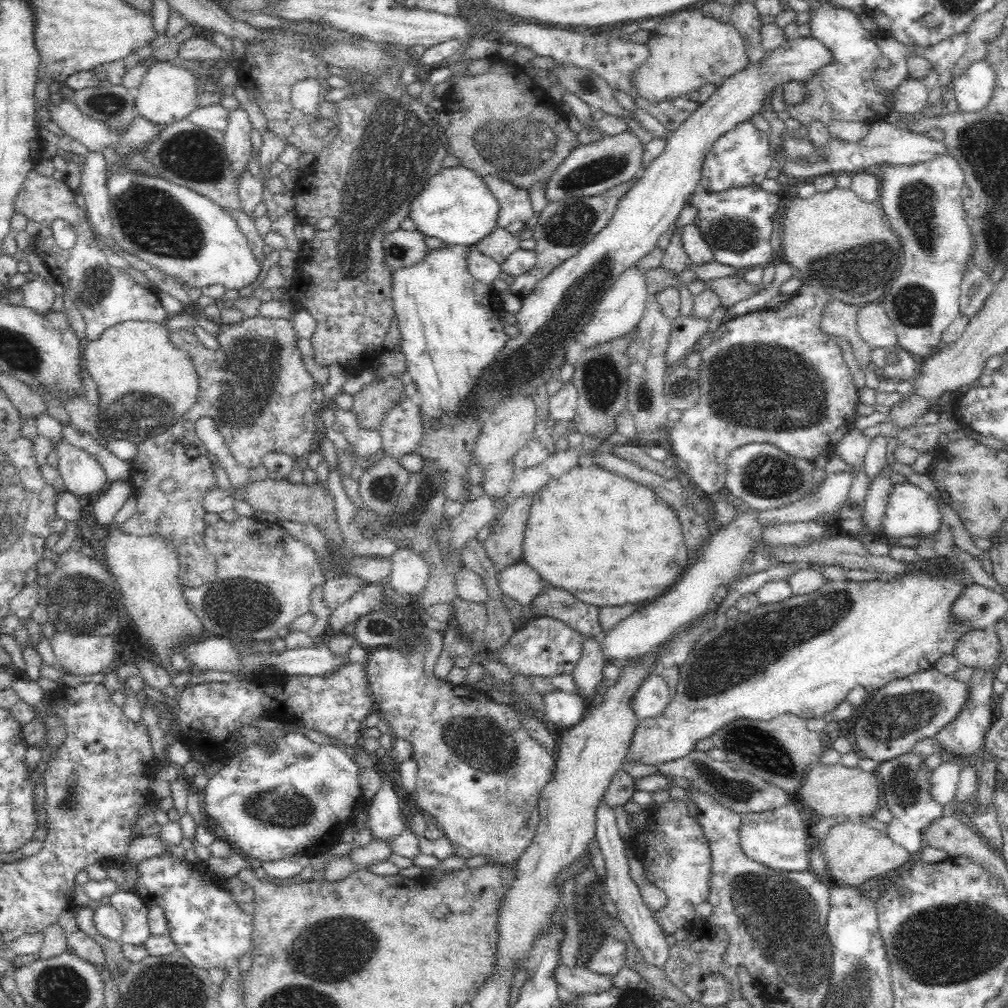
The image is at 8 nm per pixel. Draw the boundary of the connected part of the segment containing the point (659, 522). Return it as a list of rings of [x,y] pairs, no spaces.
[[[584,461],[565,472],[562,476],[548,481],[546,486],[543,486],[533,495],[529,513],[530,516],[528,516],[522,544],[524,562],[528,563],[551,586],[571,592],[578,600],[586,604],[597,607],[624,606],[634,605],[637,602],[644,602],[644,600],[653,600],[666,593],[677,582],[688,566],[688,547],[684,543],[682,525],[680,525],[680,519],[678,519],[678,513],[676,513],[674,507],[666,503],[647,486],[637,484],[637,482],[614,474],[605,468],[600,468],[592,462]]]

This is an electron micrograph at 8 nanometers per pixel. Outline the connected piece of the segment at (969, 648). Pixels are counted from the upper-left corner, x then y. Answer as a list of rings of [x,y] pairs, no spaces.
[[[976,629],[961,637],[954,650],[960,667],[982,669],[986,673],[997,672],[1000,665],[1001,645],[997,634],[987,629]]]

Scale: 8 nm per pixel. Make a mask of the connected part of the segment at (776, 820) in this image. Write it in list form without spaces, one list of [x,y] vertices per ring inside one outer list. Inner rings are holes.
[[[794,798],[784,806],[764,812],[750,812],[741,816],[740,846],[753,861],[774,870],[806,872],[810,870],[810,833],[800,817],[800,806]]]

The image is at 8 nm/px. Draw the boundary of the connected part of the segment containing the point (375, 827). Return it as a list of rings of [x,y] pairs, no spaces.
[[[382,772],[382,786],[368,802],[368,821],[372,839],[378,837],[382,841],[394,840],[403,831],[407,820],[398,804],[396,790],[392,787],[392,778]]]

